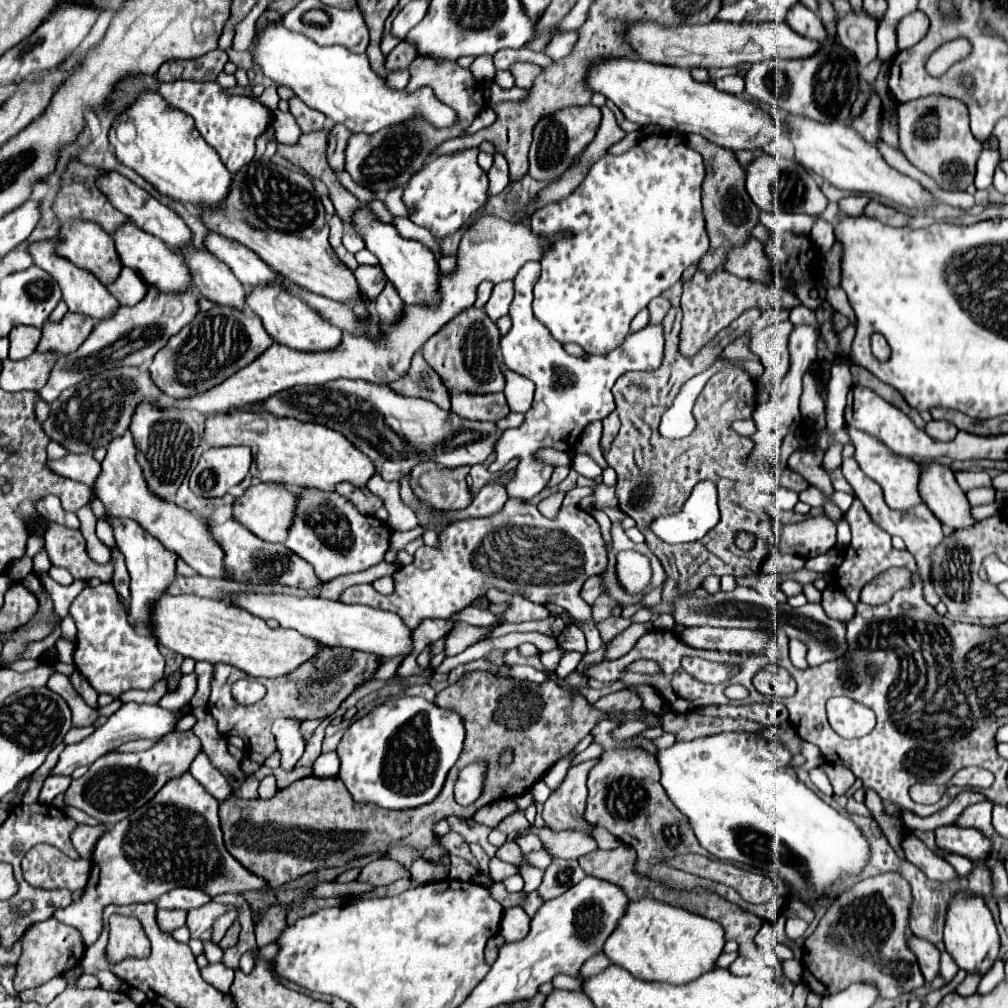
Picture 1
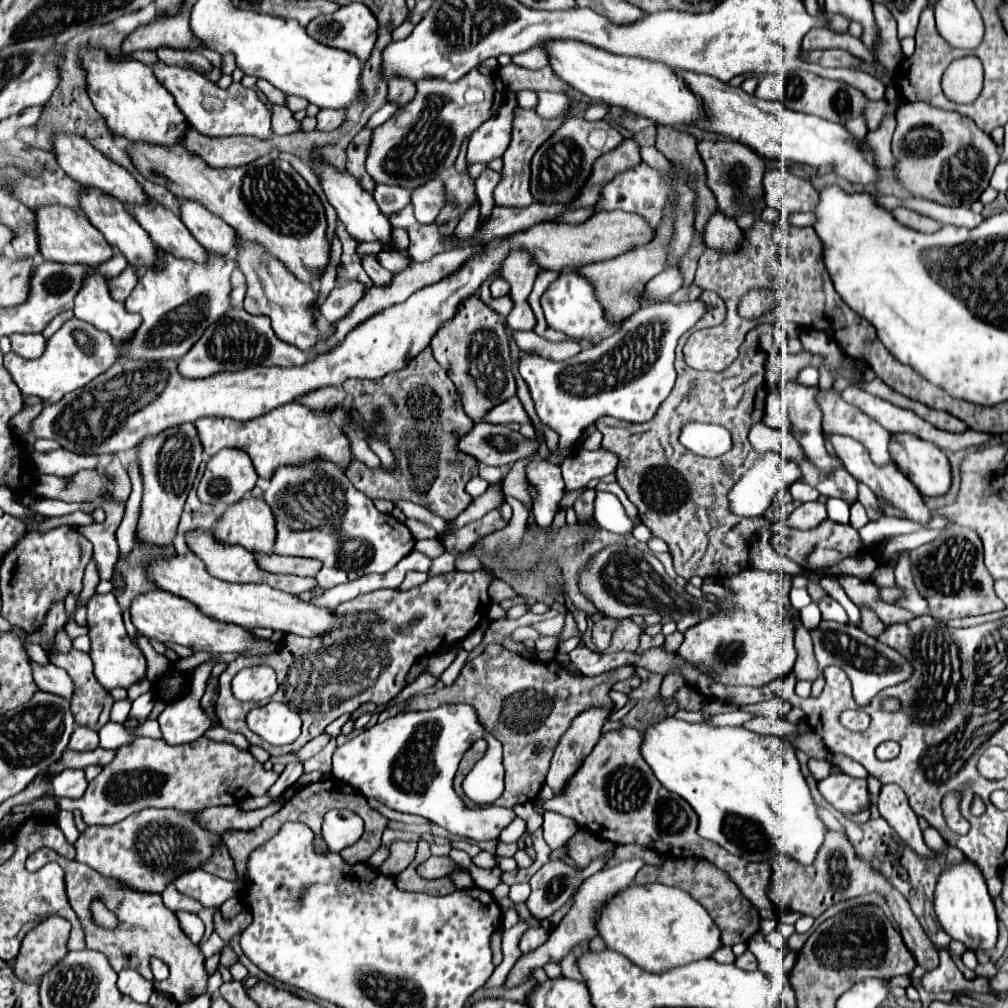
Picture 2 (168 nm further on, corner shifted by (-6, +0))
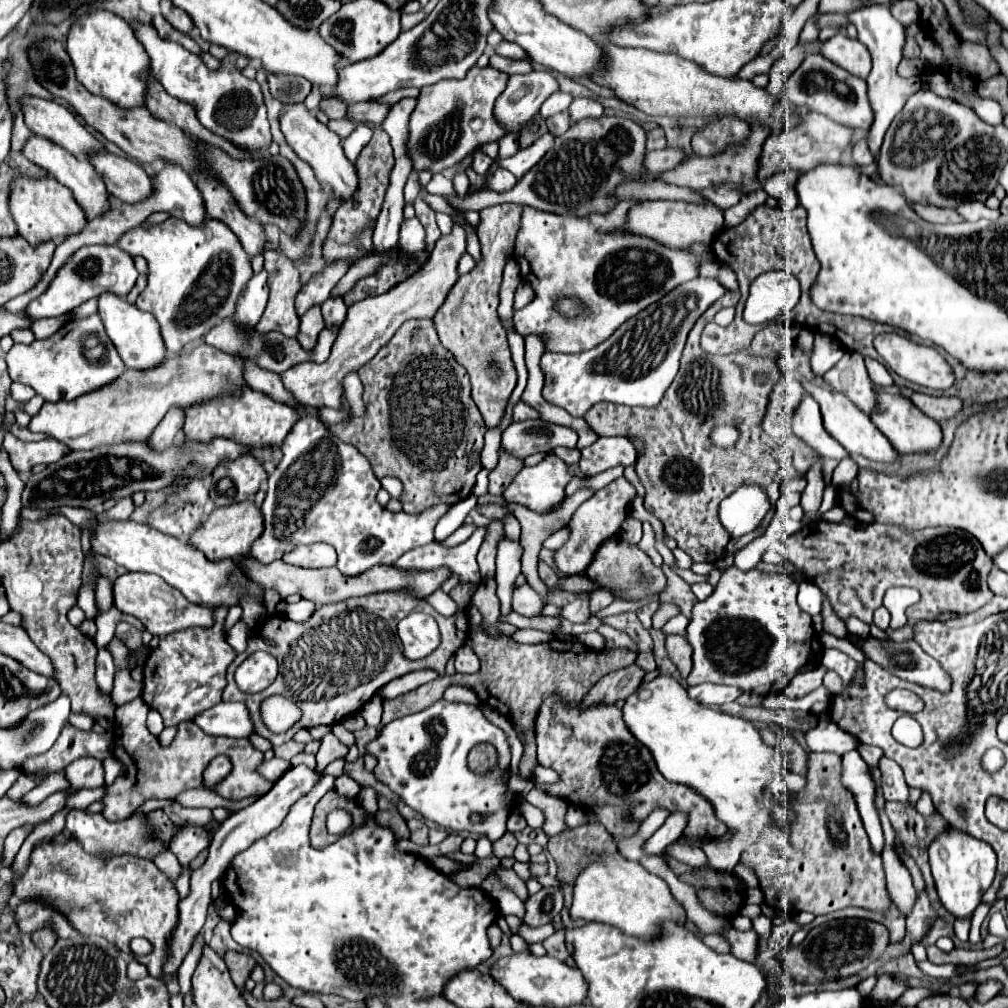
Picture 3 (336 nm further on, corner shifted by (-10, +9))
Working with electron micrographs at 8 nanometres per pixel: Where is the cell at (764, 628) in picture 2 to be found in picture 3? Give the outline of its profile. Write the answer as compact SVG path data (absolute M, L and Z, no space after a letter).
M735 566L727 568L715 592L707 600L697 602L693 608L687 628L687 640L693 648L693 670L687 676L687 684L729 684L743 692L767 696L783 692L793 676L797 676L803 668L815 668L821 660L823 646L813 628L811 616L803 612L797 603L798 587L799 583L787 574L764 573L756 568L749 572L741 572Z

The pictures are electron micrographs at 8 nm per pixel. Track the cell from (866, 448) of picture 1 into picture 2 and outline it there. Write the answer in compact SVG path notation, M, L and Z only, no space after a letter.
M825 389L819 393L819 405L823 411L823 431L825 433L839 433L857 439L871 455L875 465L889 465L895 463L889 453L891 433L881 429L875 421L869 421L865 413L857 407L845 403L841 395L833 389Z

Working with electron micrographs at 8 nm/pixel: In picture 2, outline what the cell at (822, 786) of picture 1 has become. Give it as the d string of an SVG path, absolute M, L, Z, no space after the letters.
M834 771L818 782L818 790L835 809L839 809L845 815L869 807L869 793L865 779L855 779L841 771Z

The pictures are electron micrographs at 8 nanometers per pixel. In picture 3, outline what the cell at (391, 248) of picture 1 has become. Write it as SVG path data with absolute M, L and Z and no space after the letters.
M287 104L279 114L279 122L287 144L301 160L305 160L313 168L317 180L325 180L331 190L337 192L337 196L341 196L343 200L353 196L353 192L357 190L357 172L355 166L349 164L349 160L345 158L339 136L333 134L325 124L321 124L315 114L305 108L305 104Z

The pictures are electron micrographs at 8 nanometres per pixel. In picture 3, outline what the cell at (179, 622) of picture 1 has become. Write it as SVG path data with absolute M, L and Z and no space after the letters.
M127 572L119 576L113 582L113 606L119 608L123 614L135 616L139 622L143 622L145 630L153 636L167 636L171 632L189 628L189 626L209 626L213 624L211 608L197 606L185 600L181 592L177 592L173 586L165 584L159 576L145 574L145 572Z

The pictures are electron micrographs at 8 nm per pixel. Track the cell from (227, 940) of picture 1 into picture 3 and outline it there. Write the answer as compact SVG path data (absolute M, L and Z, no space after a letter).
M227 952L225 956L223 956L223 960L225 960L225 964L227 964L227 968L229 968L229 972L231 972L231 980L233 980L233 984L241 990L241 994L245 992L245 982L247 982L247 978L251 976L251 970L255 968L255 960L251 958L251 956L247 956L247 954L239 954L239 952Z

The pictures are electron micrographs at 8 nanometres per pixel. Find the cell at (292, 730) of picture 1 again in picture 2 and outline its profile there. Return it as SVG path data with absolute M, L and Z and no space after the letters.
M289 763L289 765L285 767L285 771L279 775L279 779L275 781L275 785L269 789L269 795L271 795L271 797L281 795L285 789L289 789L289 787L299 779L301 773L303 773L303 765L301 765L301 763Z

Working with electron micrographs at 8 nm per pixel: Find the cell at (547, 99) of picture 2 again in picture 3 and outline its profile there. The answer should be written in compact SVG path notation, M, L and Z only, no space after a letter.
M559 112L557 116L547 118L547 128L549 128L549 132L553 132L555 136L563 134L563 132L569 128L569 114L567 114L567 112Z

